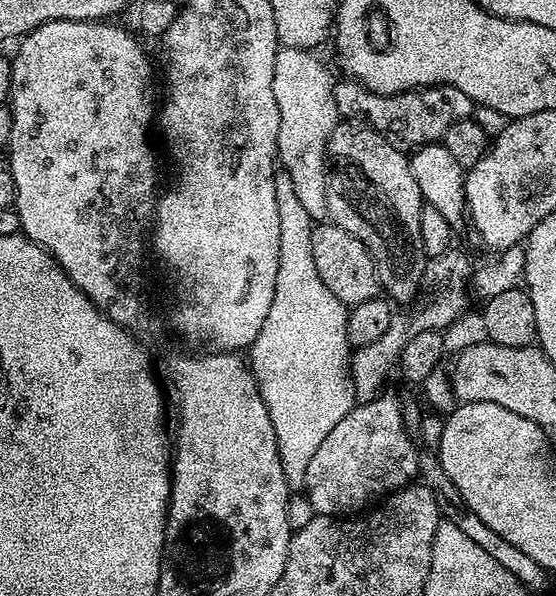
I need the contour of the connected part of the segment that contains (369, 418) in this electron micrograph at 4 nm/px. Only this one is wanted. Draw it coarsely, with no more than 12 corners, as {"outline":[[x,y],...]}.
{"outline":[[400,401],[353,407],[309,462],[312,513],[347,516],[409,484]]}

